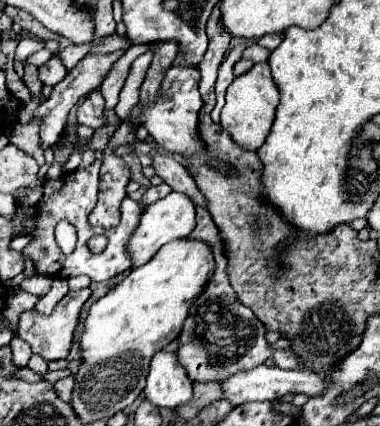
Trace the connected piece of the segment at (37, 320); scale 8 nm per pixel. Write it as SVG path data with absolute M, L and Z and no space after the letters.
M90 288L78 290L74 294L66 294L54 314L44 316L44 314L36 314L36 312L26 312L20 316L20 338L26 340L32 346L32 352L38 352L40 356L44 356L46 360L60 360L60 358L68 358L68 352L72 348L72 340L74 340L74 330L78 326L80 320L80 310L84 306L84 302L92 296Z

